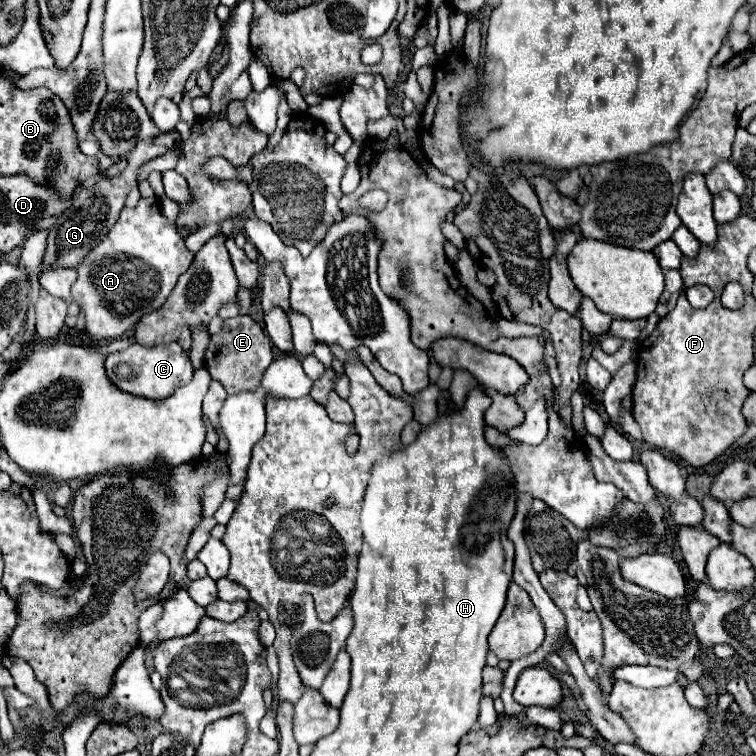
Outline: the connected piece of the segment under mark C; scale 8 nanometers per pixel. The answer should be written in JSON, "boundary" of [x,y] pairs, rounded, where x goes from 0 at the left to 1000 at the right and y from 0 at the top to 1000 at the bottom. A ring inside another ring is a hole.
{"boundary":[[[179,454],[168,459],[165,464],[147,467],[139,475],[139,491],[155,515],[171,522],[184,522],[184,525],[202,528],[202,530],[221,528],[224,522],[229,522],[234,512],[250,507],[255,496],[250,470],[245,462],[239,462],[237,454],[221,454],[221,456],[205,456],[205,459],[189,459]]]}

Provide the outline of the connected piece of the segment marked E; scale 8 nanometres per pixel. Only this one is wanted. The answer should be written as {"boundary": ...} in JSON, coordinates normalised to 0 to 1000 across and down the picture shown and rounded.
{"boundary":[[[313,417],[295,427],[295,435],[279,446],[276,462],[271,470],[271,485],[276,488],[279,499],[298,512],[300,522],[337,517],[358,478],[361,478],[358,448],[348,440],[343,427],[321,417]]]}

